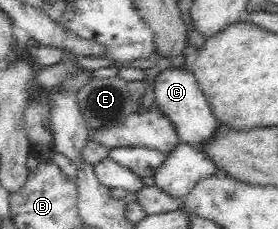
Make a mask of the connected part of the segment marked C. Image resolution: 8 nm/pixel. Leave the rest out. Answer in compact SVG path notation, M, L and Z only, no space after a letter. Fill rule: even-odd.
M172 66L160 71L153 79L153 91L155 103L175 126L180 141L197 148L197 145L201 147L205 141L209 141L209 137L213 137L213 129L217 127L219 121L213 115L211 106L191 71Z

